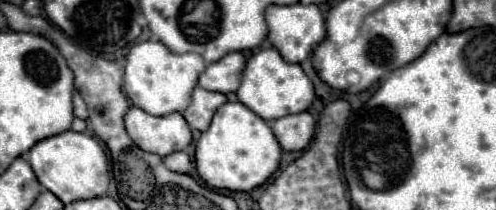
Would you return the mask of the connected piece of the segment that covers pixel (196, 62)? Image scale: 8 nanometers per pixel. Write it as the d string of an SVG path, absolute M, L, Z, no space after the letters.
M151 32L151 35L140 35L135 43L129 46L127 57L109 62L123 60L123 80L121 90L131 102L153 116L165 116L171 112L183 112L187 104L191 104L193 88L197 86L199 74L205 70L205 62L199 54L173 54L161 40Z

